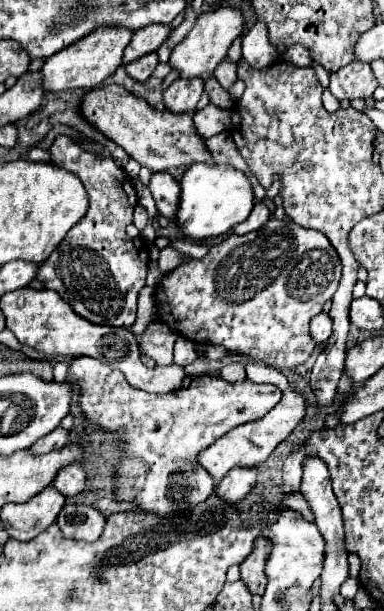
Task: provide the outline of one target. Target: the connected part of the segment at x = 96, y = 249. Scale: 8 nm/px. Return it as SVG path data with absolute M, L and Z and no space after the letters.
M59 135L49 149L51 163L55 167L75 173L81 179L81 183L89 195L89 211L65 235L65 241L61 241L61 245L49 255L49 261L45 261L45 265L39 265L35 279L41 281L45 289L57 291L73 307L73 311L77 315L85 317L91 323L111 325L111 327L131 327L135 321L135 311L137 311L137 293L145 285L147 267L149 267L147 245L139 237L131 239L125 233L125 227L133 221L137 193L135 193L135 187L133 187L131 179L127 177L127 173L115 165L111 151L107 147L101 147L101 153L91 153L85 149L87 143L91 143L91 141L87 141L87 139L75 141L73 137Z

